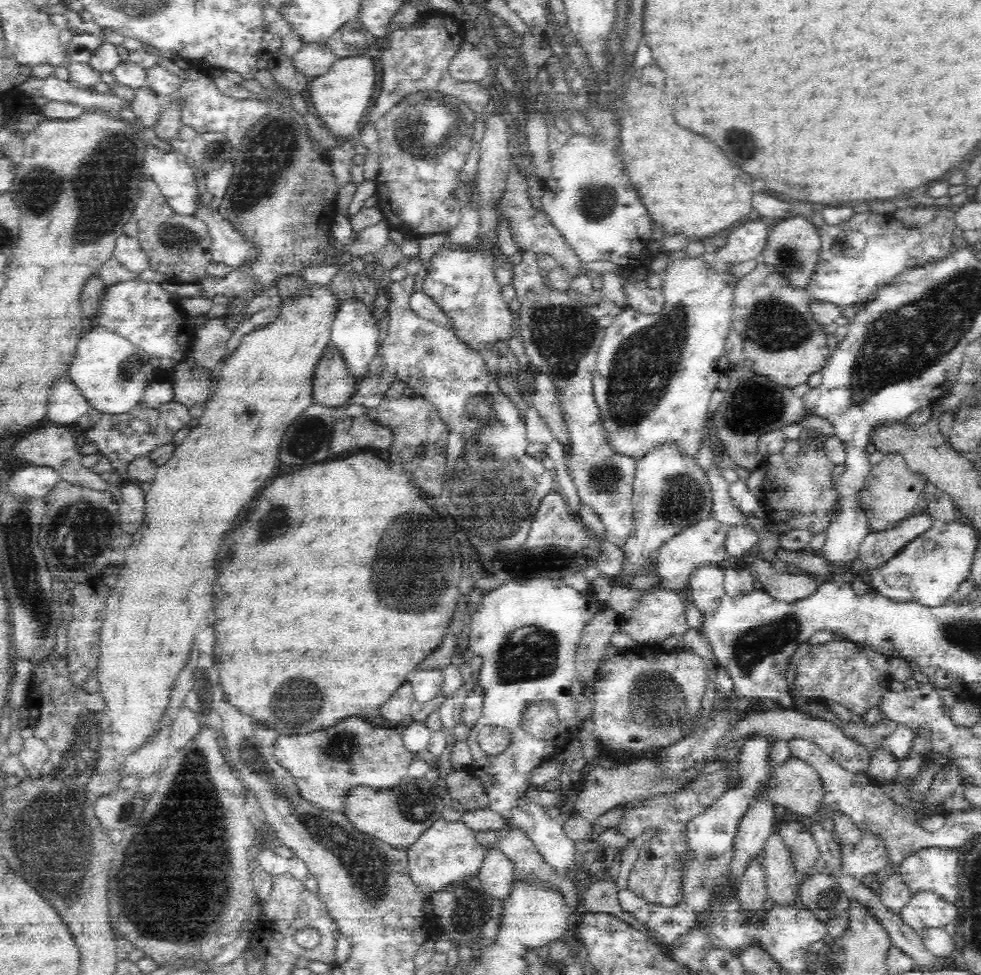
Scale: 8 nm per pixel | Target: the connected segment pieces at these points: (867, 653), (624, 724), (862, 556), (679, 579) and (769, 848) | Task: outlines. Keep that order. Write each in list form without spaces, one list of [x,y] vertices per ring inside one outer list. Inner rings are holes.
[[[846,638],[841,641],[830,639],[820,645],[810,645],[810,650],[797,666],[795,679],[801,696],[811,702],[814,702],[812,698],[832,700],[858,715],[865,715],[870,708],[874,708],[880,696],[890,691],[889,686],[892,681],[888,658],[868,649],[866,645]]]
[[[649,645],[638,649],[620,651],[600,664],[593,684],[595,704],[592,708],[593,733],[599,740],[603,753],[612,757],[623,757],[629,750],[639,756],[638,752],[651,748],[666,748],[679,740],[684,734],[696,730],[695,722],[701,712],[701,700],[707,684],[707,670],[704,661],[690,651],[673,652],[673,650],[654,651]]]
[[[925,513],[901,520],[894,528],[871,530],[858,546],[858,561],[866,568],[884,566],[908,541],[928,529],[933,520]]]
[[[713,516],[706,519],[696,519],[696,522],[690,522],[688,526],[684,526],[682,530],[668,538],[660,547],[657,575],[660,580],[653,587],[669,588],[678,590],[687,603],[687,623],[692,630],[699,633],[703,629],[703,616],[698,609],[689,600],[689,579],[696,569],[702,569],[706,566],[720,566],[720,564],[728,558],[726,545],[729,526],[718,522]]]
[[[776,833],[765,842],[768,901],[776,906],[800,906],[801,880],[783,839]]]

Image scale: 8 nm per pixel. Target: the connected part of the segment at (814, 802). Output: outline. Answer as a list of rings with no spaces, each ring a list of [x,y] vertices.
[[[791,758],[772,778],[771,798],[778,806],[800,816],[818,812],[825,796],[818,774],[804,762]]]

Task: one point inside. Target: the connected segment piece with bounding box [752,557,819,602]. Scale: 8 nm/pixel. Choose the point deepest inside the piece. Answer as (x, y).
(789, 586)

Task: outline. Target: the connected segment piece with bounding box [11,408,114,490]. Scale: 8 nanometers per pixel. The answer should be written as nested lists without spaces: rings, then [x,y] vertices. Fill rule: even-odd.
[[[88,408],[86,418],[82,418],[80,422],[76,422],[76,426],[70,425],[52,425],[45,423],[40,428],[32,430],[32,432],[24,434],[11,446],[11,452],[14,457],[21,458],[23,461],[29,462],[30,465],[45,466],[49,469],[54,469],[60,480],[70,483],[79,483],[84,486],[95,487],[96,490],[106,490],[113,487],[114,479],[103,475],[101,471],[94,469],[85,469],[82,467],[82,452],[80,452],[80,445],[84,442],[80,436],[86,434],[92,426],[88,422],[92,422],[92,418],[96,418],[96,411]],[[79,440],[79,448],[78,448]]]

